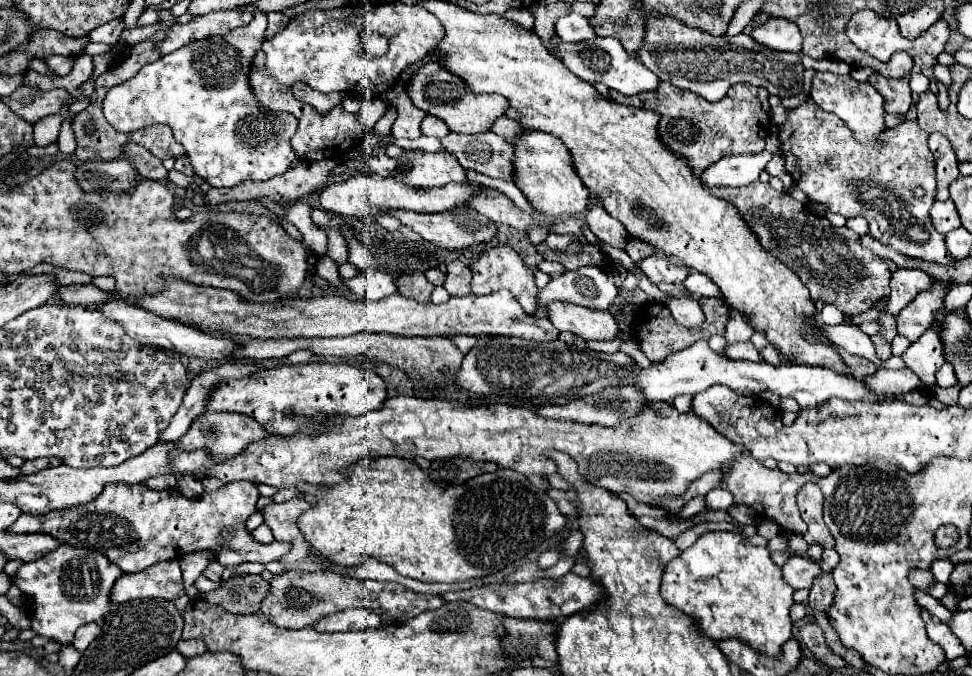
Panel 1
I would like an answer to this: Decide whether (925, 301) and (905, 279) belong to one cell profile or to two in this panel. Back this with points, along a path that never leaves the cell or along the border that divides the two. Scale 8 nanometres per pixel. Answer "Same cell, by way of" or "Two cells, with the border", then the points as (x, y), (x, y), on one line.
Two cells, with the border (896, 317), (899, 311), (902, 311), (910, 304), (920, 292), (930, 288), (934, 280)

